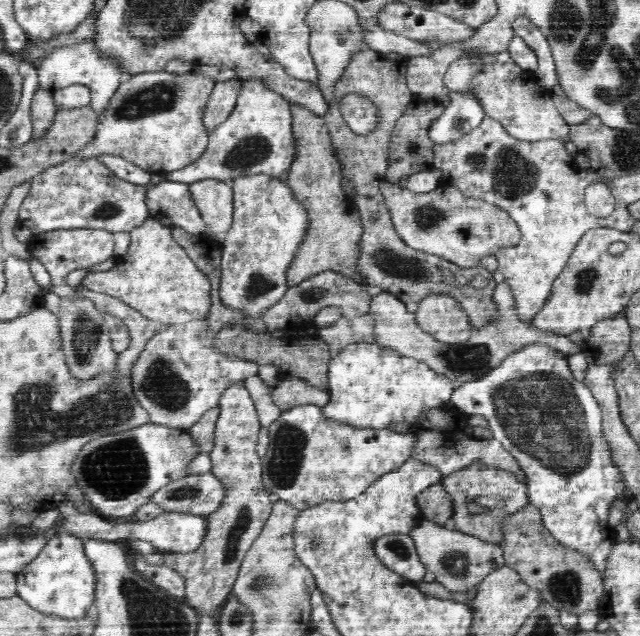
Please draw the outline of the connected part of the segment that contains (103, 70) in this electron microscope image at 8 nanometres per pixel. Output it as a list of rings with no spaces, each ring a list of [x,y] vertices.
[[[92,40],[53,49],[41,61],[37,70],[39,87],[46,92],[54,93],[59,90],[60,81],[62,81],[62,87],[66,87],[66,85],[85,85],[91,91],[90,105],[97,116],[101,116],[101,113],[105,112],[120,83],[129,77],[122,72],[121,61],[118,62],[116,59],[109,57],[109,54],[101,53],[101,49],[97,49],[97,45]]]

